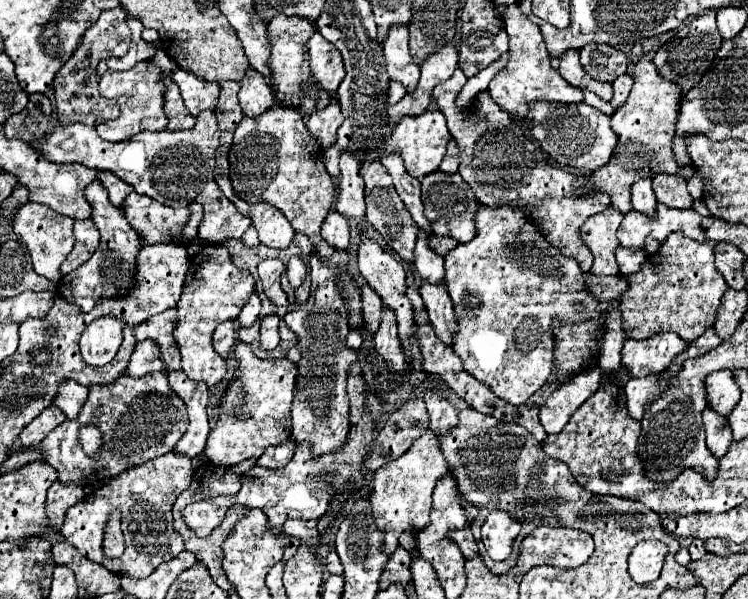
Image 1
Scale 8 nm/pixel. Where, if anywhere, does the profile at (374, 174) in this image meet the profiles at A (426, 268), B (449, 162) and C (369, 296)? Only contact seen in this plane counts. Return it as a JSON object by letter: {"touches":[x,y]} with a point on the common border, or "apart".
{"A":{"touches":[414,246]},"B":"apart","C":"apart"}

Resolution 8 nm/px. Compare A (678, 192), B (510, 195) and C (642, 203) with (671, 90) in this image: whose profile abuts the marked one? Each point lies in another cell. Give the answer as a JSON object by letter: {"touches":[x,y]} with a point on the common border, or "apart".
{"A":{"touches":[670,173]},"B":{"touches":[599,191]},"C":{"touches":[630,188]}}

